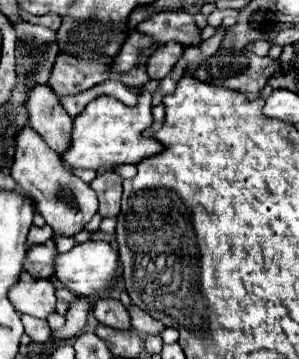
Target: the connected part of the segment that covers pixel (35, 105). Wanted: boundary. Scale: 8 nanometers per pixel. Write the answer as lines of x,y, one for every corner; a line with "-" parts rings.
32,85
28,99
24,103
30,119
30,127
42,135
42,139
62,155
68,147
68,137
72,131
72,117
62,109
58,95
50,85

